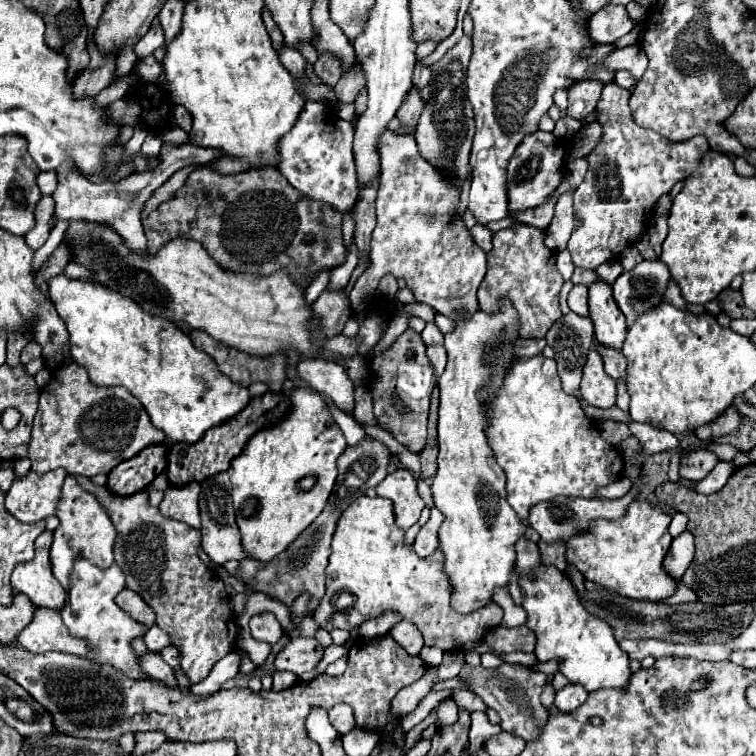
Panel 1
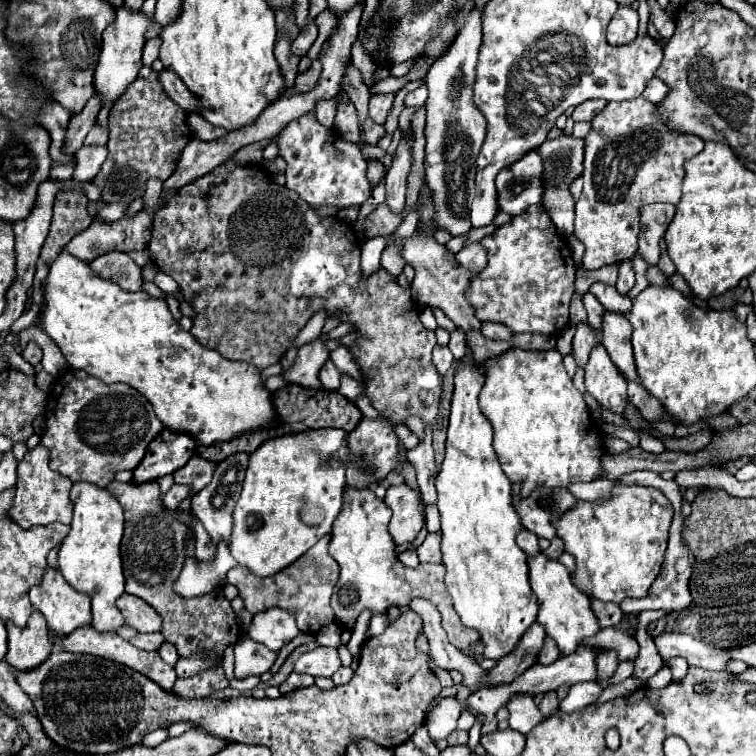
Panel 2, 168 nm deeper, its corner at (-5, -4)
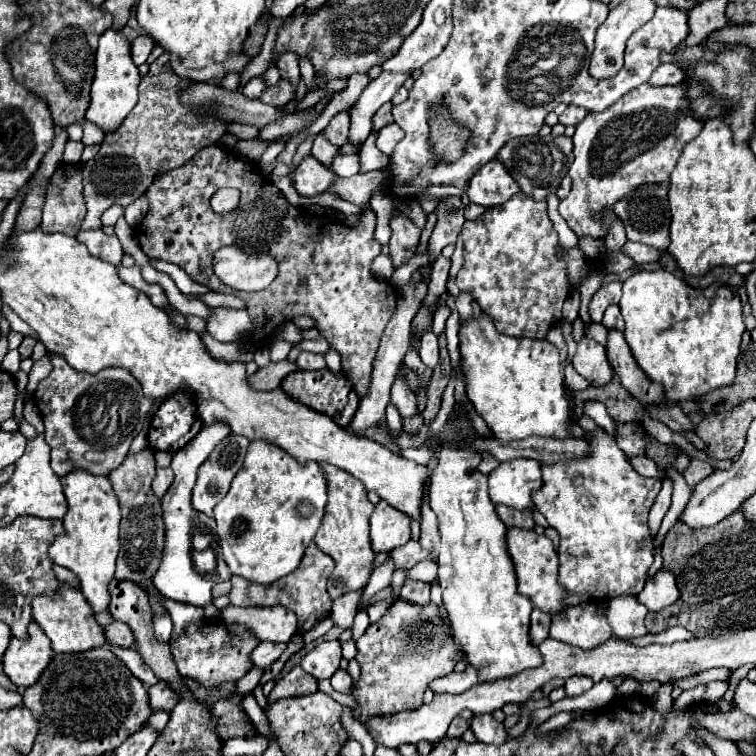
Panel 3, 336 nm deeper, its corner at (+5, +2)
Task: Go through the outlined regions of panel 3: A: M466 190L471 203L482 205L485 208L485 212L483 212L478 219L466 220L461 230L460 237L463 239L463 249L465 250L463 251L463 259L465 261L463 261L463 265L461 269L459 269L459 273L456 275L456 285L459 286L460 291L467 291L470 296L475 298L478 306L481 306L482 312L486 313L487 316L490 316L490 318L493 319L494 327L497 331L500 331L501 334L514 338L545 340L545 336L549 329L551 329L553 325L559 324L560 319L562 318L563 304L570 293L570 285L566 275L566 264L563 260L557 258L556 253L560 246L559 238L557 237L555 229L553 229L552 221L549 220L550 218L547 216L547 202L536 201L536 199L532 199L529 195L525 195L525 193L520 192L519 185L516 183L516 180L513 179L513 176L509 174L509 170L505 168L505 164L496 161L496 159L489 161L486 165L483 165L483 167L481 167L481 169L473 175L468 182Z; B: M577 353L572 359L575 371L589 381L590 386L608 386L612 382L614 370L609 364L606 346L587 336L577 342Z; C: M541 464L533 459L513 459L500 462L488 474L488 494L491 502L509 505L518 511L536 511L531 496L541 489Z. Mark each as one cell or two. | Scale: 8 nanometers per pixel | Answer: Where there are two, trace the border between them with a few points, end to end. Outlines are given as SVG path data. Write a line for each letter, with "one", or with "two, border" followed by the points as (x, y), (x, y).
A: two, border (519, 192), (500, 204), (485, 208)
B: one
C: one

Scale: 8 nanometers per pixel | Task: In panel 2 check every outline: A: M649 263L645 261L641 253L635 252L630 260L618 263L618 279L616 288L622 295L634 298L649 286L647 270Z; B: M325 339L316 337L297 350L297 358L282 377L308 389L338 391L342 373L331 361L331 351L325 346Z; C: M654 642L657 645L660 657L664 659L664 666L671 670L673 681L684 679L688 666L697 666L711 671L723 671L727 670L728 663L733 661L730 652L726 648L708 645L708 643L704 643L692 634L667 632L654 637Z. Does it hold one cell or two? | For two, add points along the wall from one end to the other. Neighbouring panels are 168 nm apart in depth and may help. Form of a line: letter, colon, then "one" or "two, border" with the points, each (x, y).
A: two, border (630, 260), (635, 282), (628, 295)
B: two, border (330, 360), (318, 373), (318, 379), (325, 389)
C: two, border (664, 660), (673, 656), (681, 656), (688, 665)

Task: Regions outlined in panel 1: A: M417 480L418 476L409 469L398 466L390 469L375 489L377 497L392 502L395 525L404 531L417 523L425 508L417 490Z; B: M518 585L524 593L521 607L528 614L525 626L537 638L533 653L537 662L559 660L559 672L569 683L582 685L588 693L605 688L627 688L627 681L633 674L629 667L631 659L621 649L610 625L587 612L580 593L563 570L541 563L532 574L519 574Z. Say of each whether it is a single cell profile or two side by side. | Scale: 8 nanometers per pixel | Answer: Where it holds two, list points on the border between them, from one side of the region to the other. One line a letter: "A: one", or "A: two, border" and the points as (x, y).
A: one
B: one

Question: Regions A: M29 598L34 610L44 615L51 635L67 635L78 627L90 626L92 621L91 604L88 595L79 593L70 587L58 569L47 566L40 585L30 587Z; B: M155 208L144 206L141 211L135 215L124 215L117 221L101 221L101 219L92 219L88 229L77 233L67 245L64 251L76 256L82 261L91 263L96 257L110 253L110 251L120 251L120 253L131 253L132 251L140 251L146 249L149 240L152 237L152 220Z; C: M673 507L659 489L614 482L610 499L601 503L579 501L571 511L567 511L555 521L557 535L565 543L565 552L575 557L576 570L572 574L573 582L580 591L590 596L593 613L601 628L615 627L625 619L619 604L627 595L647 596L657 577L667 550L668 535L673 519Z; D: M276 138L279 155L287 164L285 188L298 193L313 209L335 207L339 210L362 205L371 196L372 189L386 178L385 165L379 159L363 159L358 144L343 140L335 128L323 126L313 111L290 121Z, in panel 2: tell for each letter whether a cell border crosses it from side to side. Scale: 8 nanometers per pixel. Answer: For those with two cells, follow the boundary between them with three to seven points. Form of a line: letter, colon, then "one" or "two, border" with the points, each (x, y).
A: one
B: one
C: two, border (590, 597), (594, 596), (601, 600), (612, 601), (618, 604)
D: two, border (366, 161), (365, 176), (371, 189)

